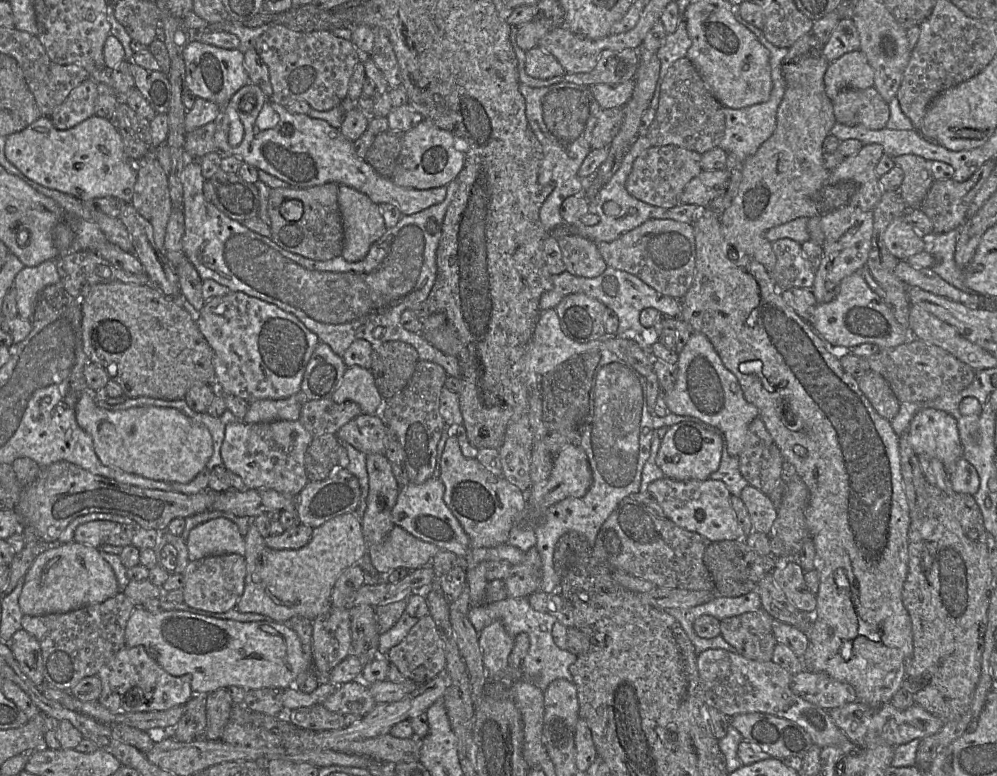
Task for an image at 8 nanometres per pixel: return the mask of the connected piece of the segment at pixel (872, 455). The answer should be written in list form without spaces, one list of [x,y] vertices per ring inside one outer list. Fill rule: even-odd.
[[[701,209],[692,226],[696,249],[695,275],[691,287],[680,300],[679,317],[691,326],[693,332],[705,335],[712,343],[724,366],[737,378],[746,401],[758,409],[758,416],[779,448],[787,468],[793,469],[809,491],[805,516],[809,535],[816,550],[815,569],[819,573],[820,586],[816,594],[817,606],[814,614],[811,615],[810,627],[807,629],[809,647],[801,658],[804,668],[811,672],[826,673],[836,680],[851,685],[856,692],[858,701],[870,707],[889,703],[896,692],[903,687],[906,664],[913,653],[912,622],[902,601],[902,590],[908,573],[908,532],[911,517],[901,473],[899,436],[893,430],[891,423],[874,410],[860,390],[857,380],[844,372],[839,357],[835,357],[829,352],[829,345],[823,338],[784,302],[781,296],[782,290],[777,287],[772,274],[746,253],[738,252],[730,247],[723,235],[719,216],[709,209]],[[791,416],[807,416],[804,417],[804,425],[806,426],[800,431],[789,430],[788,424],[789,421],[792,421]],[[846,643],[852,644],[853,653],[849,660],[844,660],[841,656],[842,646]]]

